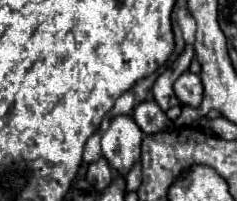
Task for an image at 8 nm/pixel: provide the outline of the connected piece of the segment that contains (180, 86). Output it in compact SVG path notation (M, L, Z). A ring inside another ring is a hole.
M184 71L174 83L174 93L184 105L198 107L200 101L202 101L202 81L200 81L200 77L196 73Z

